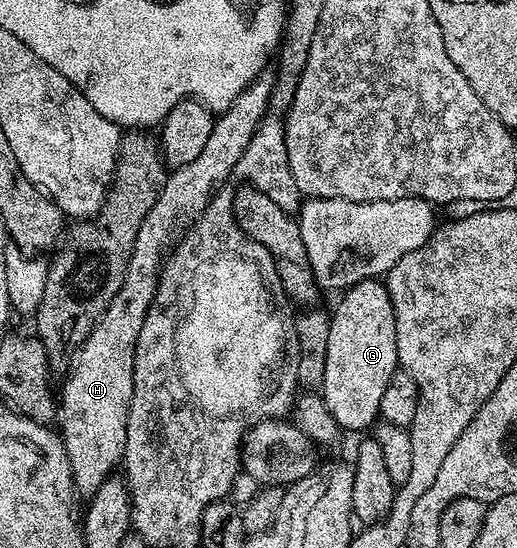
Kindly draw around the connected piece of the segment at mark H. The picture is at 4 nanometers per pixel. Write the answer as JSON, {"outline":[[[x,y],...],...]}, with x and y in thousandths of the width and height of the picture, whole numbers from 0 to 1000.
{"outline":[[[507,131],[439,199],[426,203],[424,214],[412,224],[412,239],[400,254],[393,277],[369,292],[369,299],[354,299],[325,312],[311,356],[292,372],[292,387],[277,394],[269,409],[269,431],[261,438],[261,453],[253,460],[253,474],[246,482],[246,496],[238,504],[238,518],[230,533],[222,533],[222,547],[199,569],[188,597],[164,615],[164,626],[149,633],[132,662],[133,684],[126,690],[126,706],[114,712],[114,790],[130,818],[130,839],[137,839],[141,883],[164,905],[178,905],[209,872],[221,870],[219,858],[236,849],[246,810],[246,759],[253,745],[257,721],[257,659],[261,657],[261,628],[269,620],[269,606],[277,599],[277,584],[296,553],[304,531],[304,509],[311,505],[311,489],[323,465],[350,440],[362,414],[387,398],[389,389],[404,378],[412,356],[422,352],[427,330],[449,319],[455,299],[462,299],[462,285],[485,259],[485,248],[501,234],[520,201],[520,177],[528,172],[530,137]]]}

